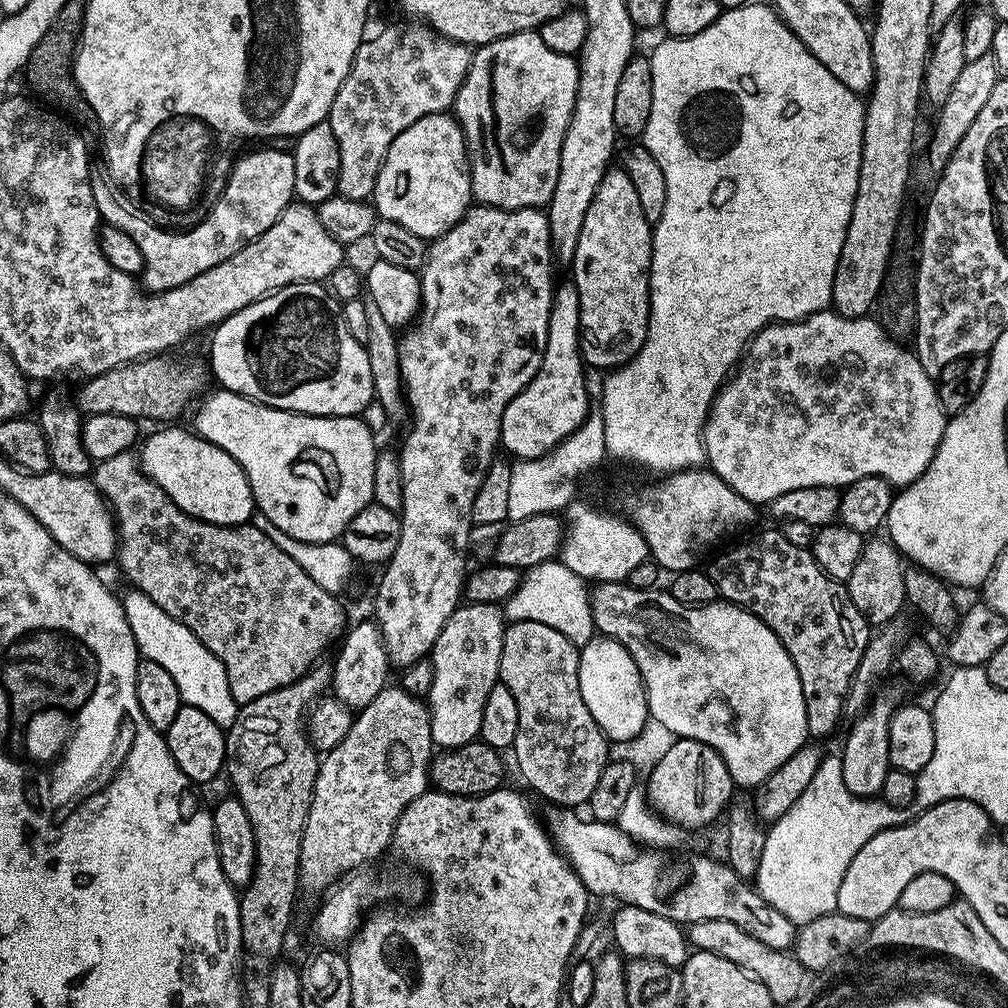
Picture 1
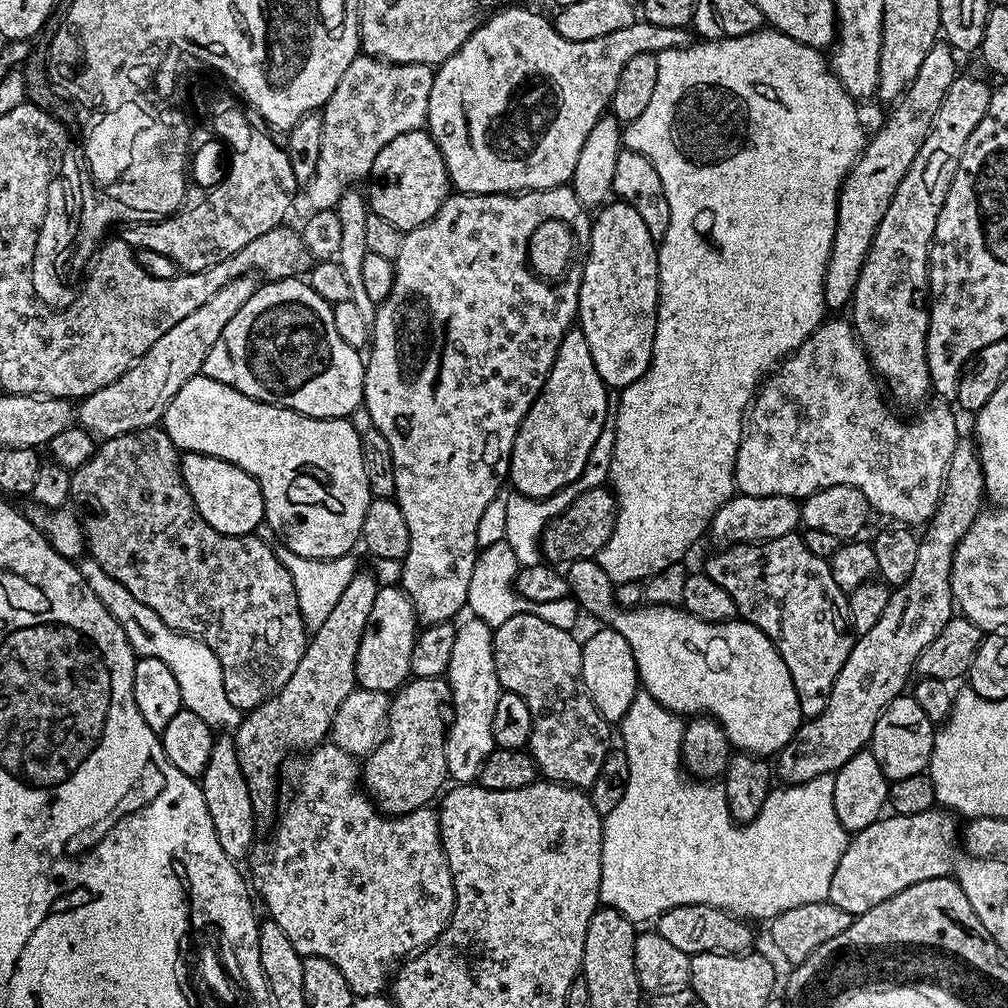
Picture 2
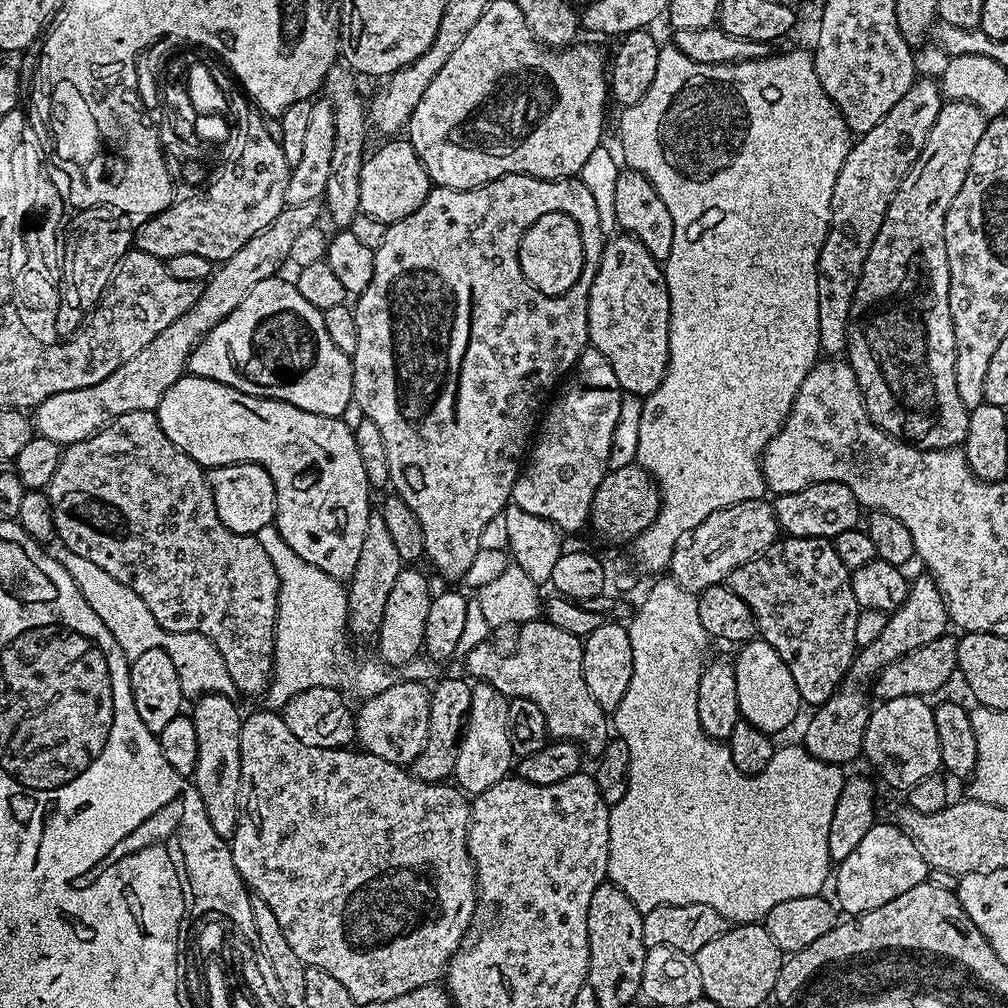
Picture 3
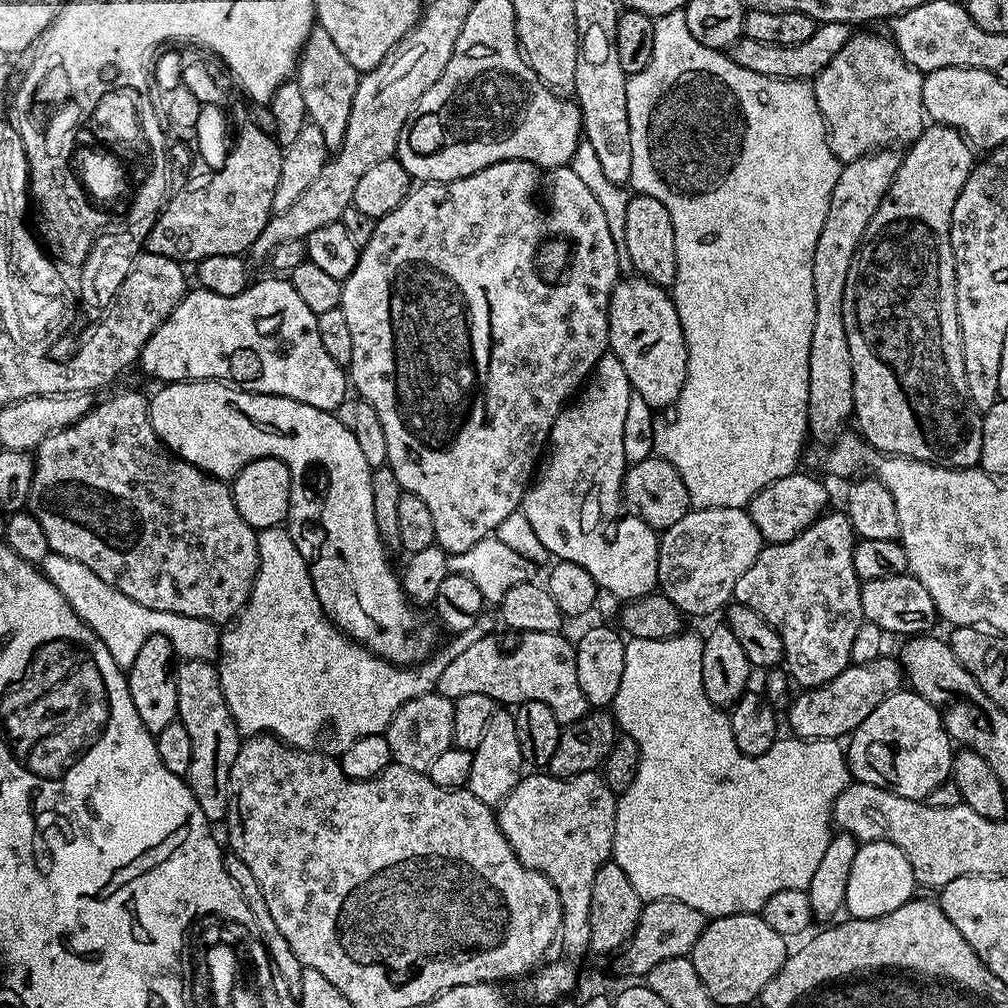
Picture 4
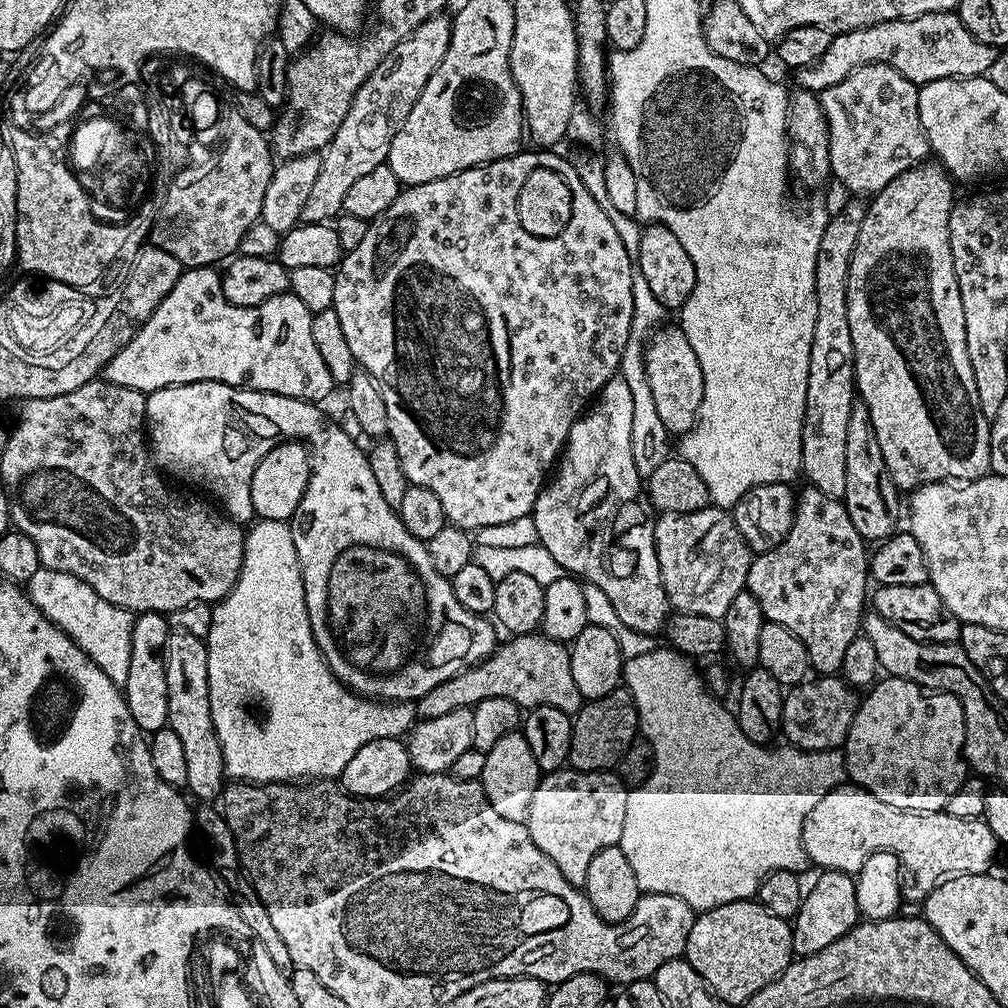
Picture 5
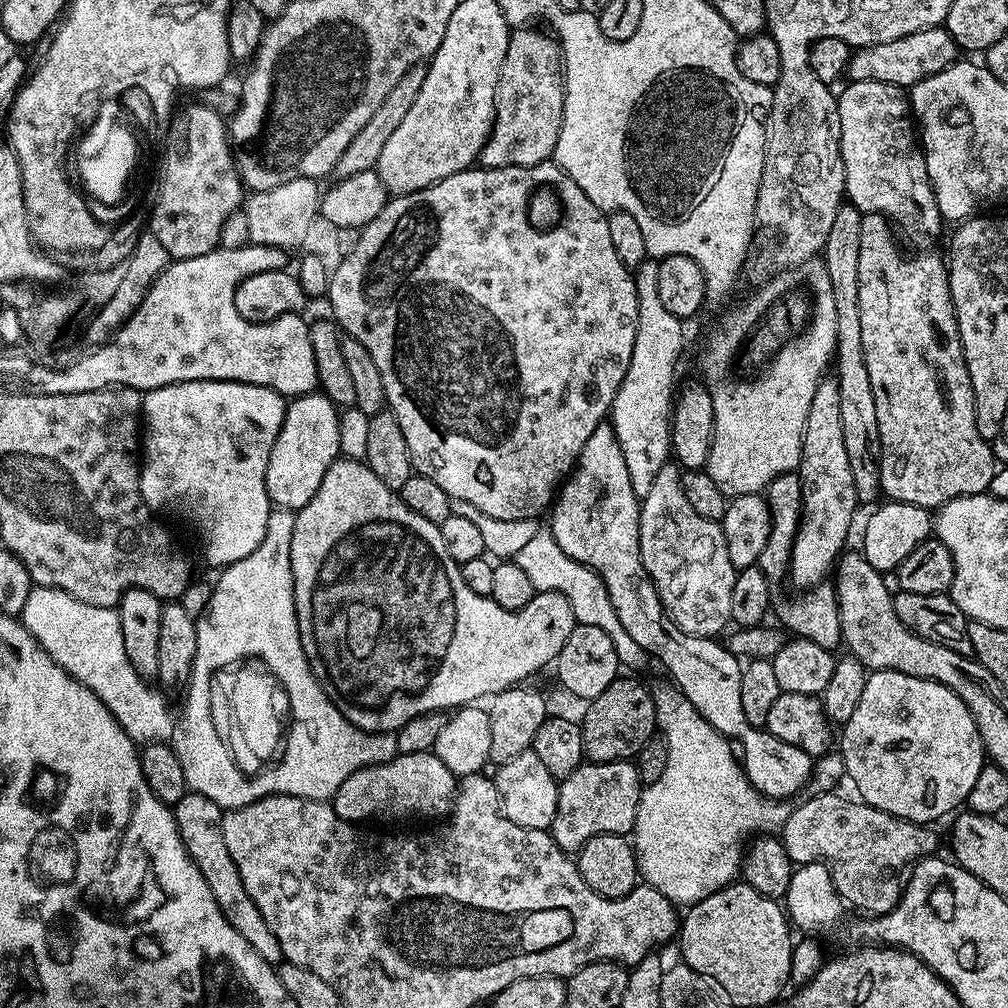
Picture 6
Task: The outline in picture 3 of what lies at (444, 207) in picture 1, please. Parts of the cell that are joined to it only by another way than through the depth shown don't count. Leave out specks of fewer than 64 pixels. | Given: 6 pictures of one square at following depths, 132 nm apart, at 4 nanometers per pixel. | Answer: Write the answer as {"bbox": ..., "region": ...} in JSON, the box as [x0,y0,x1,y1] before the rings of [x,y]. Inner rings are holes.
{"bbox":[360,138,432,226],"region":[[[392,138],[376,153],[369,155],[362,166],[360,175],[360,210],[370,218],[378,218],[385,226],[414,214],[422,202],[426,202],[432,187],[432,179],[422,166],[414,146],[407,139]]]}

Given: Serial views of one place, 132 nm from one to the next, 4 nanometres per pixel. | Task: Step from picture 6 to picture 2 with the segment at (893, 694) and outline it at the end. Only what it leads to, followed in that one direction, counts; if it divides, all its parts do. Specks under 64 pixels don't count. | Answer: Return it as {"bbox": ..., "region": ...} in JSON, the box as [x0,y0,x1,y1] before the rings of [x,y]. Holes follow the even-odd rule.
{"bbox":[870,694,937,782],"region":[[[911,694],[895,696],[882,710],[878,722],[874,726],[874,734],[870,745],[871,752],[878,760],[882,774],[889,782],[898,778],[910,778],[910,774],[924,772],[932,757],[932,747],[936,741],[937,729],[926,718],[922,706],[918,706]]]}

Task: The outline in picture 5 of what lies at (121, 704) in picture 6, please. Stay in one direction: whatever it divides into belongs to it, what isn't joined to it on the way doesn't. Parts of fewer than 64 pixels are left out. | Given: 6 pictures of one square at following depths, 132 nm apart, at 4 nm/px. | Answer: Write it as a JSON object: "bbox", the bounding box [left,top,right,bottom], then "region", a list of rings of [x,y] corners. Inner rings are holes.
{"bbox":[26,519,417,784],"region":[[[257,519],[247,529],[244,538],[244,557],[242,570],[238,574],[238,582],[221,600],[216,601],[211,609],[212,621],[206,631],[208,645],[208,682],[210,684],[210,718],[214,722],[214,730],[218,734],[218,744],[222,746],[225,773],[233,781],[250,784],[283,784],[285,782],[311,782],[314,780],[332,780],[346,770],[350,758],[366,746],[366,742],[374,742],[378,738],[400,738],[412,731],[412,725],[417,723],[416,705],[412,702],[377,702],[366,696],[359,696],[347,688],[337,676],[332,673],[330,666],[324,661],[324,656],[318,650],[314,634],[310,630],[310,614],[306,610],[306,590],[302,582],[302,570],[298,562],[298,550],[294,550],[294,534],[292,526],[286,520]],[[40,567],[34,578],[26,581],[26,591],[32,605],[58,625],[104,671],[106,678],[118,686],[124,685],[126,670],[130,670],[133,613],[106,602],[106,598],[98,598],[92,587],[74,574],[62,574],[49,568]],[[251,700],[260,700],[264,707],[264,721],[256,720],[254,713],[248,709]]]}

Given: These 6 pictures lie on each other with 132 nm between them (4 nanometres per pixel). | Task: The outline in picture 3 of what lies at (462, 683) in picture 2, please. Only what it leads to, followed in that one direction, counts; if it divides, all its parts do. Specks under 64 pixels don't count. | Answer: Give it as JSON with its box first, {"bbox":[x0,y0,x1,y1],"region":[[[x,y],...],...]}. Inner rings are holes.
{"bbox":[454,682,513,794],"region":[[[487,682],[472,684],[468,723],[464,725],[464,735],[460,737],[458,762],[454,773],[455,783],[461,792],[475,794],[490,790],[490,786],[505,779],[513,771],[510,730],[506,730],[507,709],[508,700],[494,685]]]}

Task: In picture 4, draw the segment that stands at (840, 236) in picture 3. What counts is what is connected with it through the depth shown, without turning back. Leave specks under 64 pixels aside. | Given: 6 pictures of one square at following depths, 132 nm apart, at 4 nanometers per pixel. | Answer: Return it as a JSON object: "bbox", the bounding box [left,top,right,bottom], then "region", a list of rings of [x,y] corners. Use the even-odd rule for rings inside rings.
{"bbox":[808,150,901,446],"region":[[[881,150],[871,152],[869,156],[858,158],[854,162],[843,165],[840,169],[840,177],[838,178],[838,186],[834,186],[834,194],[830,194],[830,210],[826,214],[826,222],[822,222],[822,234],[818,234],[818,242],[814,246],[814,334],[810,334],[810,394],[808,395],[808,430],[811,439],[816,439],[823,446],[831,445],[832,441],[845,431],[847,422],[853,415],[852,403],[854,402],[854,390],[852,389],[852,379],[854,378],[854,370],[850,362],[850,342],[846,342],[846,326],[844,325],[844,311],[842,310],[842,302],[846,294],[846,274],[850,274],[850,262],[854,258],[854,254],[858,250],[858,246],[862,242],[862,234],[866,230],[866,226],[870,226],[870,218],[874,218],[874,210],[878,210],[878,206],[882,202],[882,198],[890,190],[890,186],[894,182],[894,174],[900,169],[901,157],[895,156],[895,151]]]}

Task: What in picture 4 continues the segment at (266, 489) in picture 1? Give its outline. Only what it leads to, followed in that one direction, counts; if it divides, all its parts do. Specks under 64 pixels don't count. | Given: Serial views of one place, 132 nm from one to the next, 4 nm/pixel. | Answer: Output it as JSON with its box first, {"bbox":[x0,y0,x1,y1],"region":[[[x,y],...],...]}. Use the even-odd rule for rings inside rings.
{"bbox":[148,380,437,666],"region":[[[181,380],[179,382],[168,382],[160,386],[160,389],[156,392],[156,397],[154,395],[151,397],[148,413],[158,438],[169,452],[179,456],[181,460],[190,462],[195,468],[201,468],[202,471],[215,476],[218,480],[231,481],[232,477],[239,474],[251,460],[257,460],[263,456],[273,456],[282,461],[290,470],[290,478],[292,479],[288,520],[290,521],[290,533],[294,538],[294,546],[298,546],[302,558],[307,562],[308,573],[314,586],[314,594],[318,594],[318,602],[325,614],[332,619],[333,624],[344,635],[350,637],[351,640],[355,640],[357,644],[370,649],[375,656],[380,656],[383,660],[389,660],[392,664],[401,666],[422,664],[437,651],[437,625],[435,623],[432,623],[433,625],[427,624],[416,613],[419,612],[417,605],[411,603],[408,597],[404,595],[401,577],[398,575],[397,569],[396,572],[392,569],[392,564],[388,561],[389,553],[386,551],[382,538],[378,534],[378,526],[374,522],[374,494],[370,494],[372,467],[366,462],[366,457],[363,456],[362,450],[358,446],[358,438],[354,438],[352,429],[342,426],[342,422],[338,422],[335,412],[327,412],[326,410],[318,410],[314,406],[306,406],[294,398],[262,396],[258,392],[245,392],[228,382],[218,380]]]}

